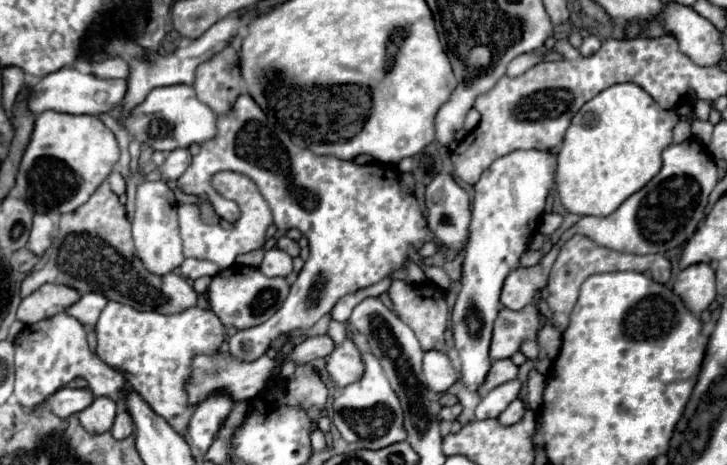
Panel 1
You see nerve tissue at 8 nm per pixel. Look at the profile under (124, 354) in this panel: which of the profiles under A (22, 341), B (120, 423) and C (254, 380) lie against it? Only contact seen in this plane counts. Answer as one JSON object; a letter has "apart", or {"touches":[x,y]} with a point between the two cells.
{"A":{"touches":[113,368]},"B":"apart","C":{"touches":[190,375]}}

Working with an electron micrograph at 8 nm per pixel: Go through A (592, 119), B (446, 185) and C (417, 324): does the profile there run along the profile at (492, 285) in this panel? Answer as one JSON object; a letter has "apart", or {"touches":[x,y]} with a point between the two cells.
{"A":{"touches":[554,172]},"B":{"touches":[469,223]},"C":{"touches":[448,319]}}

